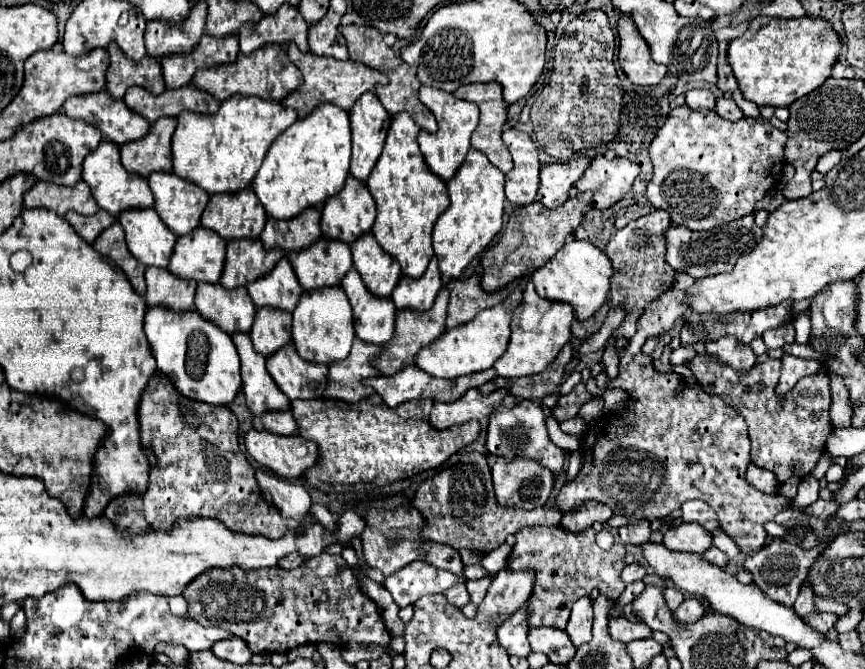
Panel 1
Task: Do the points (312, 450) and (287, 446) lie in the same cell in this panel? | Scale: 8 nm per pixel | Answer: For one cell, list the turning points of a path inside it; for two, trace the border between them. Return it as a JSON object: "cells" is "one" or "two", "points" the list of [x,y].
{"cells":"one","points":[[313,455],[299,462]]}

